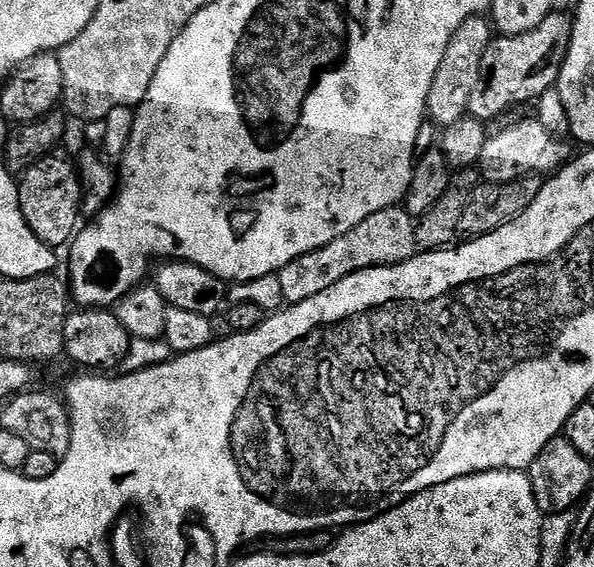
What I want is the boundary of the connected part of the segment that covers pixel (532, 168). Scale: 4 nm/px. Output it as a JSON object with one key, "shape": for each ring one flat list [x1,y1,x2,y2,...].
{"shape":[[528,118,517,122,517,126,509,126,509,130,488,135,477,171,489,184,508,184,525,174,551,174,568,163,567,148,562,143,564,141,547,130,539,120]]}

